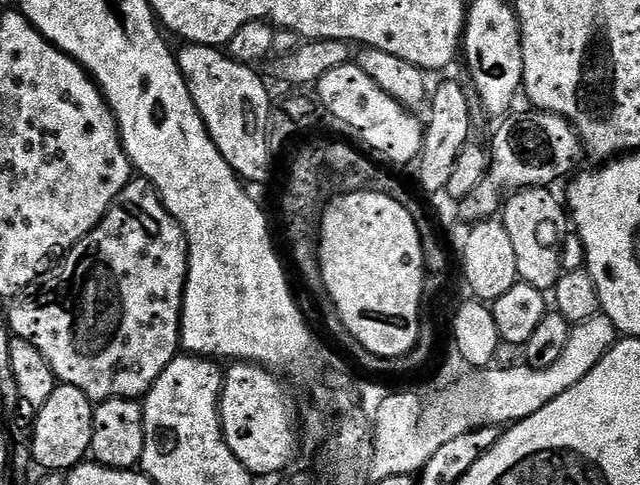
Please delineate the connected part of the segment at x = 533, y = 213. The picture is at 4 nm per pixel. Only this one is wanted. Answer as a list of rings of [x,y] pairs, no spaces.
[[[548,188],[518,189],[504,202],[503,220],[507,235],[511,235],[511,247],[515,247],[515,263],[519,263],[520,280],[542,291],[552,290],[563,272],[561,224],[567,221],[566,206],[562,202],[560,205],[556,195]]]

